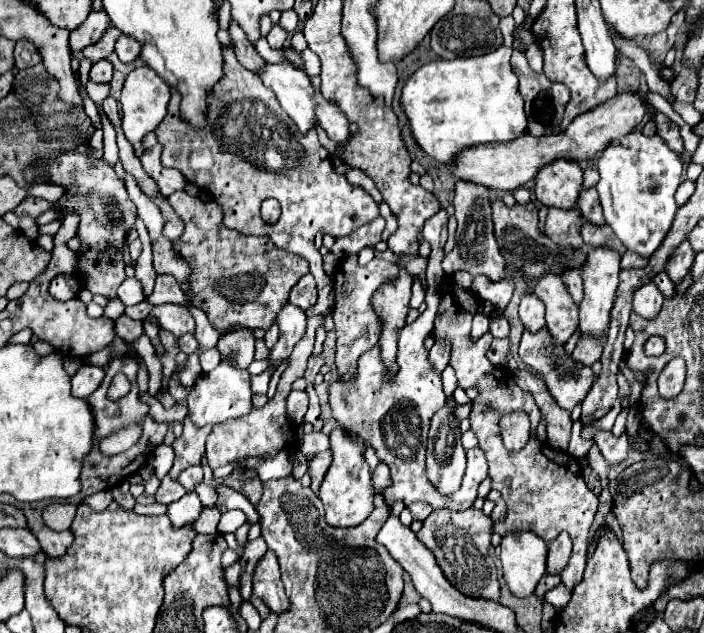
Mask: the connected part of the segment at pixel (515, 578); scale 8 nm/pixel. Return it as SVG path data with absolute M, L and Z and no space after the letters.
M509 532L501 540L503 578L517 598L535 592L537 582L545 574L547 544L535 532Z

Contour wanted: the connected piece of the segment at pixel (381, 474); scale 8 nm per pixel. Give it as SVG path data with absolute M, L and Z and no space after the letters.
M379 462L379 466L375 468L375 472L373 472L373 486L375 486L375 492L381 492L385 486L389 486L391 484L391 478L389 478L389 468L383 464L383 462Z

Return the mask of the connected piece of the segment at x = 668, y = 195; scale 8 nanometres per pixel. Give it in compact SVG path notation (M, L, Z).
M633 132L613 140L603 150L597 162L597 170L601 174L597 192L605 222L613 228L615 236L625 244L627 250L633 250L643 258L651 258L665 240L677 212L673 196L681 184L683 172L679 156L669 150L659 136L647 138Z

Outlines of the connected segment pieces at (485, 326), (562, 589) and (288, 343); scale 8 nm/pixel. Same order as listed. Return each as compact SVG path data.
M477 312L477 316L473 316L471 340L479 340L487 330L489 330L489 320L487 320L487 316L483 316L481 312Z
M557 584L555 588L551 588L551 590L545 592L545 600L549 604L553 604L555 610L561 610L567 604L569 598L571 598L571 590L567 586L563 586L563 584Z
M287 302L279 316L277 316L277 326L279 326L279 340L273 346L269 354L271 364L281 364L285 358L289 358L293 346L299 342L299 338L305 334L305 312L301 308L295 308L291 302Z

